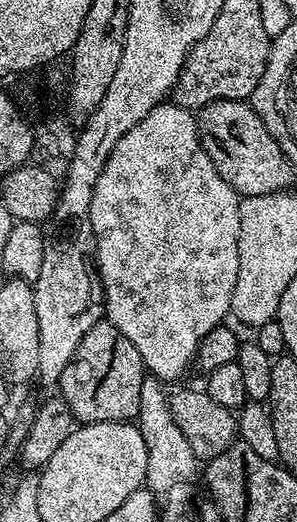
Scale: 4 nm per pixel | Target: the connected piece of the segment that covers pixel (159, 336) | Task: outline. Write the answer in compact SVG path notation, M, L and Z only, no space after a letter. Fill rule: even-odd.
M175 102L159 104L134 130L126 130L122 138L118 138L118 146L110 154L98 182L94 185L94 202L90 202L90 222L94 226L96 239L96 267L100 269L100 281L104 287L104 311L107 320L126 338L130 338L134 350L142 354L145 369L157 376L162 382L180 380L188 367L193 367L194 357L199 353L202 338L210 334L210 330L221 327L225 323L224 315L229 315L234 294L234 282L238 282L238 230L240 229L241 197L214 170L214 162L210 162L210 154L200 141L196 117L189 109L180 108Z

